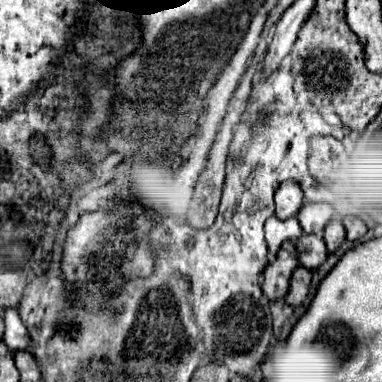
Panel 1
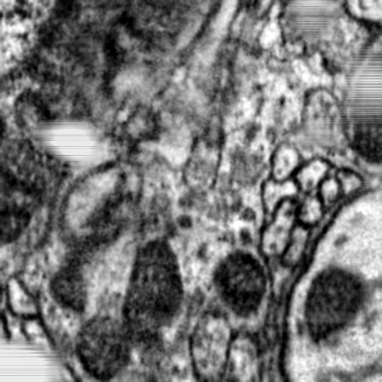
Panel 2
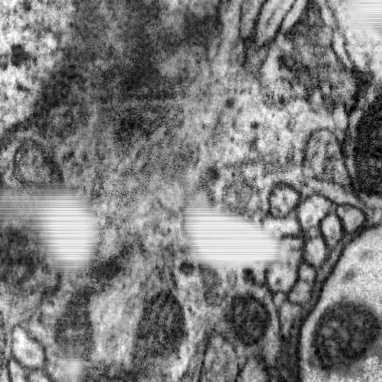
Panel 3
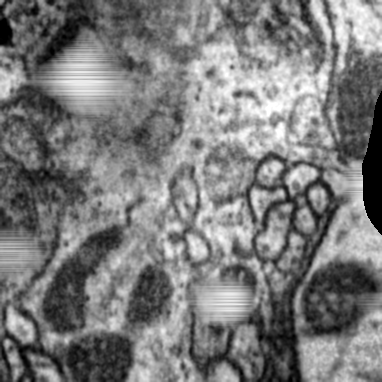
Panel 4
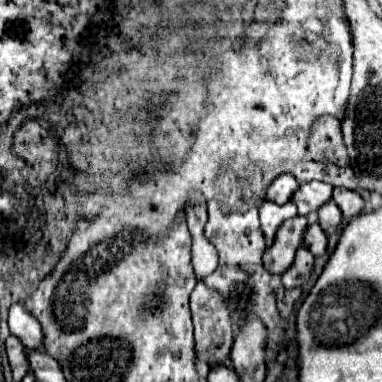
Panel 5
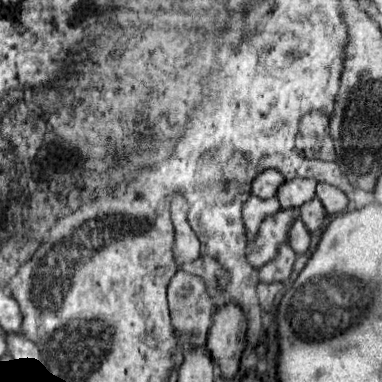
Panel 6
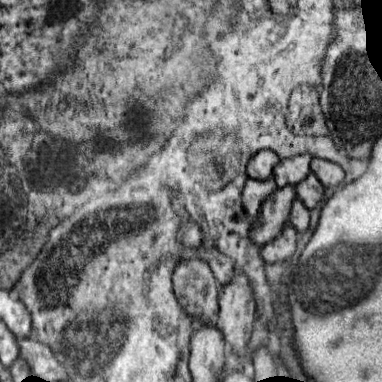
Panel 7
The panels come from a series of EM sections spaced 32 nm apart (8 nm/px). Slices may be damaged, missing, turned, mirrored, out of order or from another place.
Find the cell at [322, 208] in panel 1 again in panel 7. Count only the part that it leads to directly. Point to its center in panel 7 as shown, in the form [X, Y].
[290, 172]

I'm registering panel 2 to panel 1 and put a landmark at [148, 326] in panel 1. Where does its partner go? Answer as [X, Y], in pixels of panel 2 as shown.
[146, 286]

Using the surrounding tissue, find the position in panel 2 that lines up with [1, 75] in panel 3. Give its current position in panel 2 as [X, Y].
[4, 25]

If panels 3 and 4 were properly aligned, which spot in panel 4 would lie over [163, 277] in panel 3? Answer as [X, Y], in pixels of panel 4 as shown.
[150, 248]

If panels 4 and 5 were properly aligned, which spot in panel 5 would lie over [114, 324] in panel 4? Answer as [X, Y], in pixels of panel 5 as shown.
[116, 329]

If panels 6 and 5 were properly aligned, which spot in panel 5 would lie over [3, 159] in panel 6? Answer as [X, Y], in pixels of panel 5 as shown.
[19, 178]

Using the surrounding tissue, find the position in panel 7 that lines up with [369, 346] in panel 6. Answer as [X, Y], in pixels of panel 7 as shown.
[377, 315]

